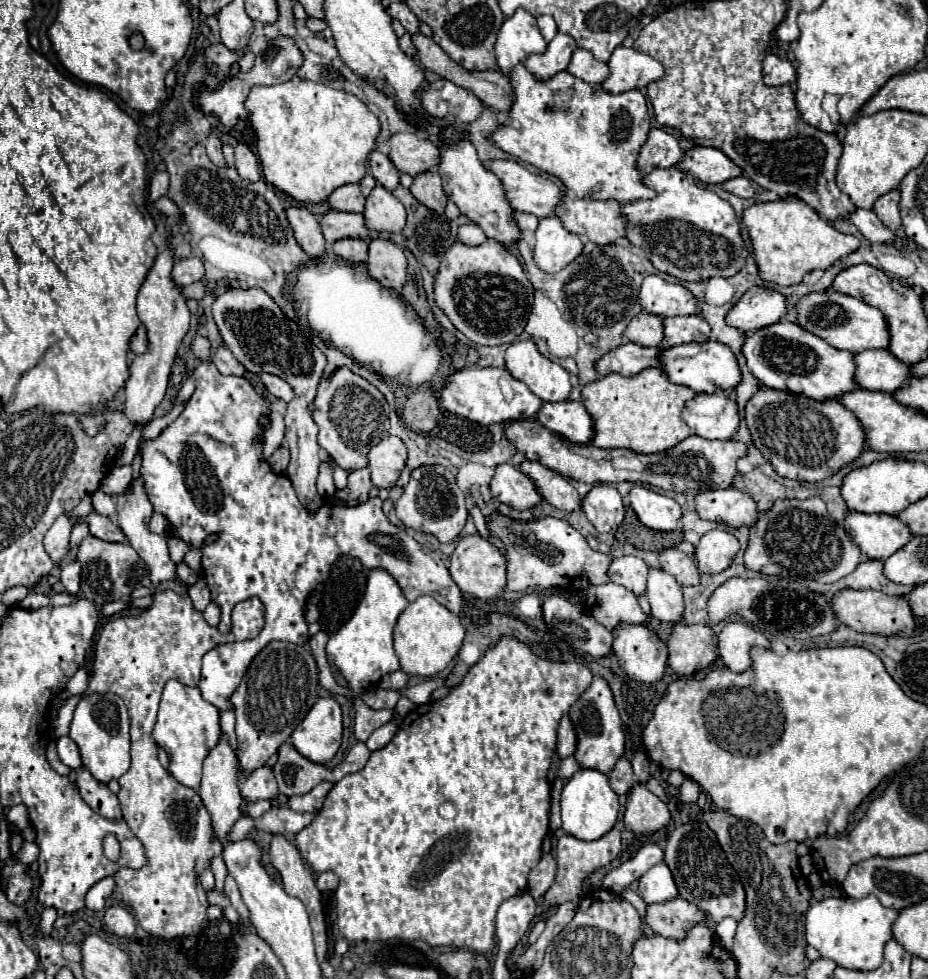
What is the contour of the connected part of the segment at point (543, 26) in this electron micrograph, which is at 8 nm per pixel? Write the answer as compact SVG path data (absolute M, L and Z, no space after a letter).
M540 16L538 18L538 28L540 28L540 32L542 32L542 36L544 36L546 42L550 42L556 36L556 32L558 32L556 22L554 22L552 16Z

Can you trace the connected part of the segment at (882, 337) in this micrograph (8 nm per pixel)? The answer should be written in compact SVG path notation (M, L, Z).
M828 288L824 292L810 292L802 296L800 302L796 304L796 312L798 312L798 324L804 330L816 334L818 338L826 340L830 346L838 350L858 354L860 350L866 348L888 348L890 338L884 314L860 298L852 298Z

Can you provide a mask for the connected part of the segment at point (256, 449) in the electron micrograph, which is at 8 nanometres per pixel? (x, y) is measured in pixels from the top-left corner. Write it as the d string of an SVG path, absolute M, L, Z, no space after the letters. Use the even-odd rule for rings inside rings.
M202 360L192 370L192 378L196 388L180 416L170 426L166 426L154 440L140 442L140 474L144 478L144 490L152 502L154 512L160 512L168 518L170 526L176 532L174 536L180 536L190 546L202 548L204 576L212 590L214 602L222 610L222 622L218 624L218 630L222 634L230 632L230 614L234 604L254 596L260 598L260 602L264 604L264 628L256 638L248 642L218 644L204 654L202 678L198 686L206 702L218 706L220 710L230 710L230 696L240 686L240 680L244 678L244 672L248 670L254 656L268 642L286 640L300 646L308 642L310 634L308 622L304 618L306 598L316 588L316 584L324 582L330 576L330 570L340 556L358 558L368 570L386 570L398 582L408 602L414 602L418 596L428 594L456 616L472 616L468 600L464 598L456 582L450 578L450 572L444 566L442 558L434 550L418 544L412 536L406 534L406 530L390 524L390 520L382 512L380 498L370 498L360 506L328 506L330 502L326 502L314 514L310 514L300 504L290 480L270 470L270 466L262 460L262 448L252 440L256 434L262 432L258 418L260 414L270 414L270 404L266 404L264 398L256 394L256 390L244 376L224 376L216 370L212 362ZM210 532L218 532L220 538L212 544L204 544L204 538Z

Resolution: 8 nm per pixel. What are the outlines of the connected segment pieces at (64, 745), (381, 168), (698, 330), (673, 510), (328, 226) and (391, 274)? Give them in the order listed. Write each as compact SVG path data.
M62 736L62 738L58 738L56 748L58 748L58 756L60 756L60 760L62 760L66 766L70 766L70 768L78 768L78 766L82 764L80 750L78 750L76 742L74 742L70 736Z
M372 150L368 154L368 172L374 176L374 180L378 180L386 190L394 190L400 180L398 180L398 170L392 166L390 158L378 150Z
M696 314L666 316L666 318L662 318L662 324L664 324L664 340L670 346L708 340L708 322L704 322L704 318L700 318Z
M636 486L630 492L630 506L636 512L638 520L652 530L672 532L678 526L682 516L680 504L668 496L652 492L644 486Z
M328 210L320 216L320 226L326 242L336 242L336 238L364 238L370 240L370 230L364 230L364 216Z
M370 240L366 268L368 274L384 288L398 292L400 286L404 286L406 282L406 256L390 240Z

